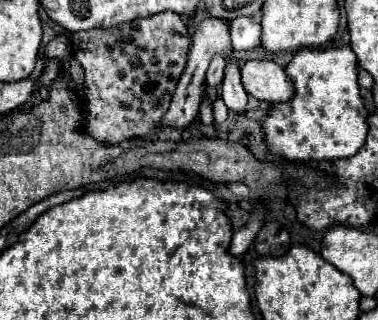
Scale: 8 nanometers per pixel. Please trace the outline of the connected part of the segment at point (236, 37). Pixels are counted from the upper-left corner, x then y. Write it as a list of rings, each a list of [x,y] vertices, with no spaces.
[[[237,17],[231,21],[231,41],[235,51],[251,51],[261,47],[261,25],[251,17]]]

